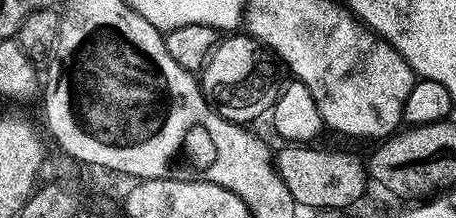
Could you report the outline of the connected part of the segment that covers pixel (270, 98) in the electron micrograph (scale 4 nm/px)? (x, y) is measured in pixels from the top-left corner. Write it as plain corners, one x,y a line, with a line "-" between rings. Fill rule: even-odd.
232,32
229,38
221,37
212,50
212,55
204,63
204,69
199,71
198,81
200,91
204,94
204,99
211,104
213,110
226,120
239,122
241,124
252,124
255,118
260,118
271,111
272,106
276,103
276,97
280,95
282,89
282,77
276,71
278,59
268,47
263,46
257,38
253,38
247,32

